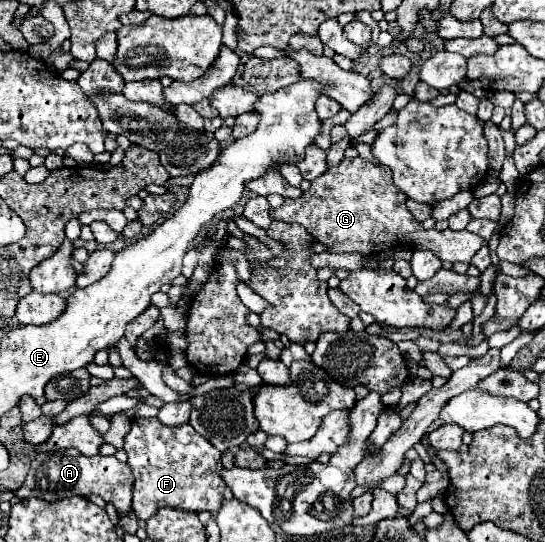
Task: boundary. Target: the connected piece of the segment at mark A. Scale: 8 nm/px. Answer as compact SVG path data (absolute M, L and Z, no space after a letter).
M74 448L70 452L56 452L54 456L42 452L36 456L24 484L16 490L18 498L44 498L44 500L62 500L68 496L90 496L96 494L100 498L104 498L106 502L112 502L118 510L118 514L124 518L130 510L130 500L132 500L132 472L130 466L120 462L114 456L92 456L86 458L80 452L74 452Z

